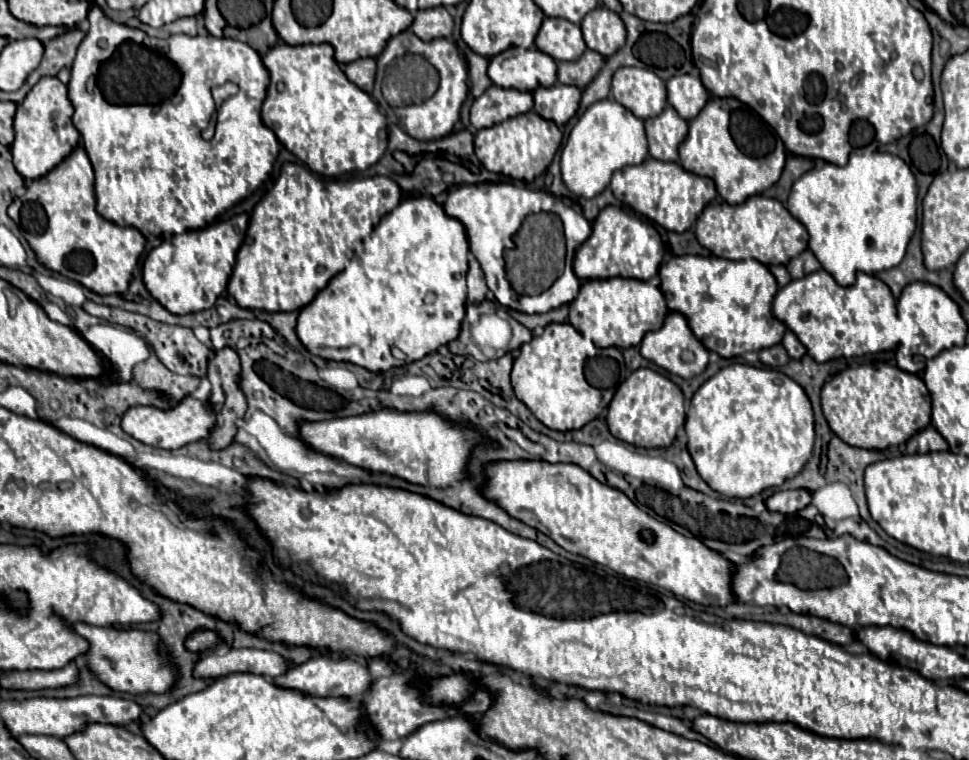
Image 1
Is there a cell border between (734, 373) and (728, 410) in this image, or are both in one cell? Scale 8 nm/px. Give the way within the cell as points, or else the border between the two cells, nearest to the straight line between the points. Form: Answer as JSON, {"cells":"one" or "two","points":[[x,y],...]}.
{"cells":"one","points":[[729,397]]}

